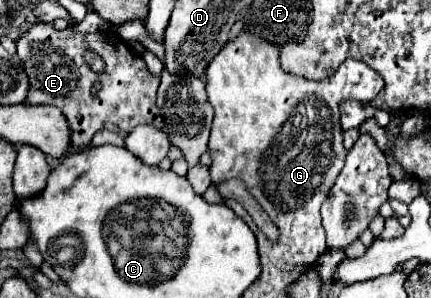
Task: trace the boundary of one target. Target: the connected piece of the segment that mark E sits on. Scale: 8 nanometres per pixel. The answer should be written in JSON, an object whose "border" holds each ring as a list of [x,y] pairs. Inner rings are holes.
{"border":[[[37,23],[17,39],[17,55],[31,81],[27,103],[59,107],[71,125],[71,143],[75,149],[85,149],[91,137],[107,125],[125,133],[131,133],[137,125],[163,127],[163,115],[155,103],[159,77],[151,75],[145,61],[111,31],[85,35],[69,27],[57,31],[51,23]],[[87,51],[97,53],[105,61],[103,73],[95,73],[87,65],[83,59]],[[97,79],[99,91],[93,93]]]}

